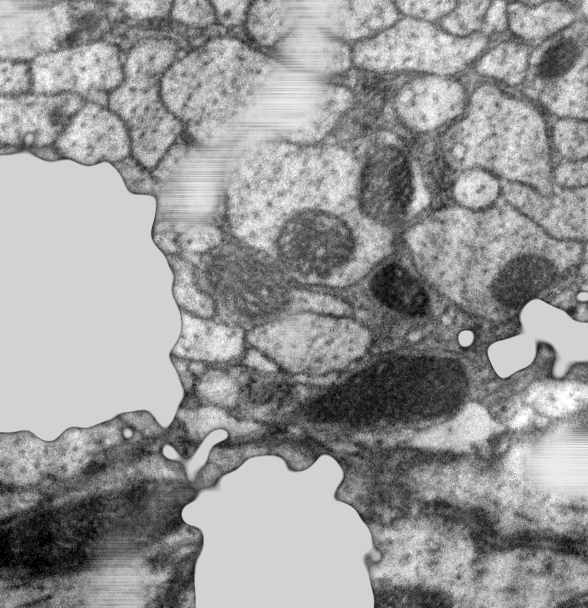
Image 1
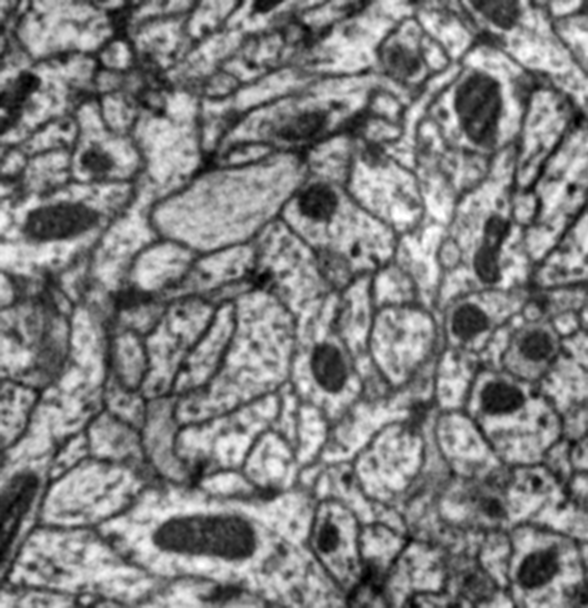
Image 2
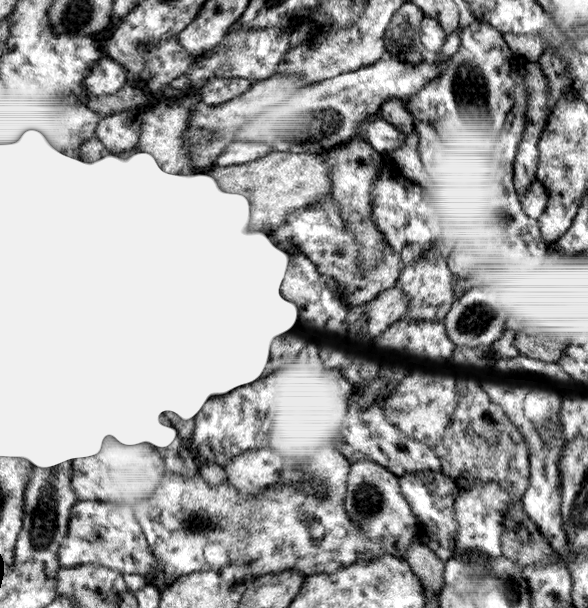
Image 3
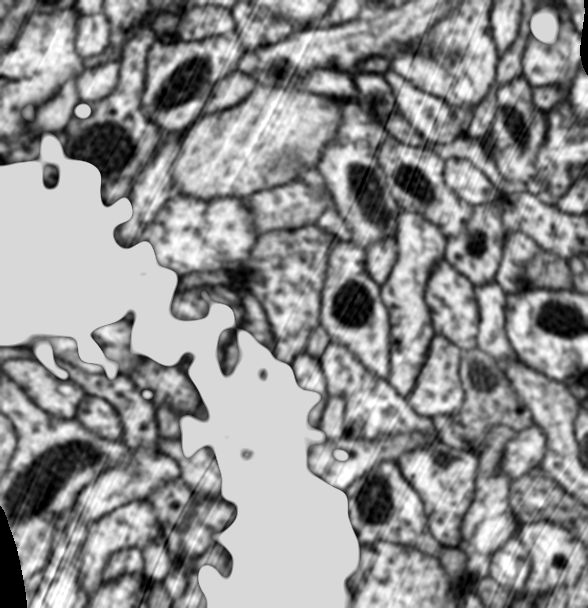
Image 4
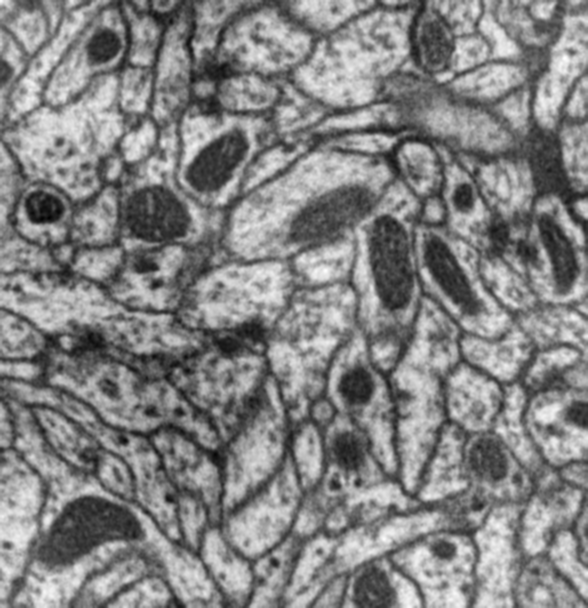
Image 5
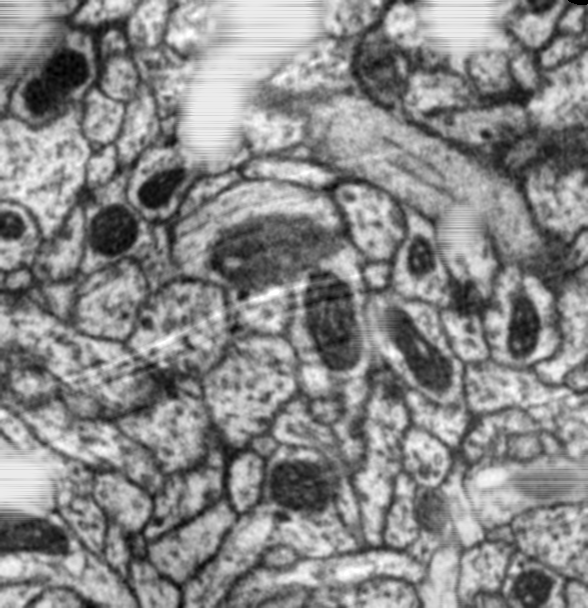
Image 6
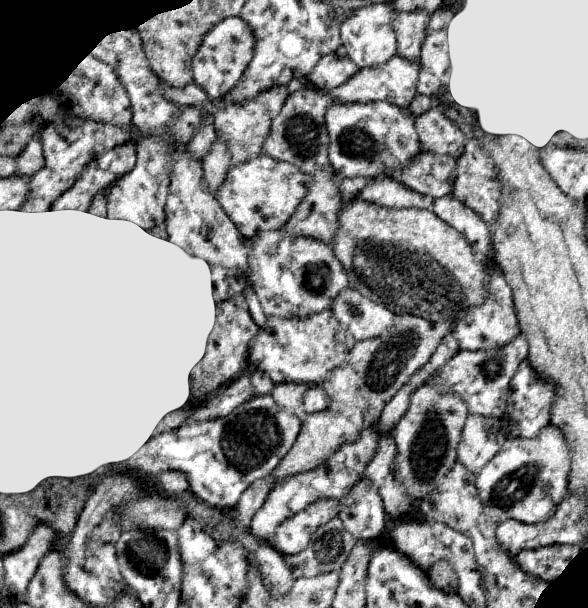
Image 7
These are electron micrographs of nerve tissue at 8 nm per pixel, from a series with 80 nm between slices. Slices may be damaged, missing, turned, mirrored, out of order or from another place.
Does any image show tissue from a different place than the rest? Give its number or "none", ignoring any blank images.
1

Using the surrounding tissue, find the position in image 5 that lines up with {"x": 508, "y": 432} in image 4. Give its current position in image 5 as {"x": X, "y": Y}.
{"x": 511, "y": 519}

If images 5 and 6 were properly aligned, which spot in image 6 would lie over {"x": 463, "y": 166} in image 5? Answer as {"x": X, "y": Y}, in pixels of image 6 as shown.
{"x": 426, "y": 216}

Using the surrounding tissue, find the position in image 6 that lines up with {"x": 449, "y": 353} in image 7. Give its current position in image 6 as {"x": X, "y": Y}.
{"x": 373, "y": 281}

